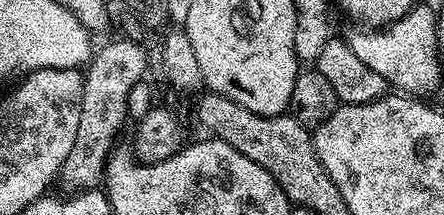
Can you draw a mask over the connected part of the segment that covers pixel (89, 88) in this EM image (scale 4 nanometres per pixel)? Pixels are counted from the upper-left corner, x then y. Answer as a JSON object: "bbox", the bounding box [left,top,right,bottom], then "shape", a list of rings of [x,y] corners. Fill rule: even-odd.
{"bbox":[59,42,147,191],"shape":[[[111,42],[92,53],[83,74],[83,103],[79,105],[77,140],[59,170],[59,178],[68,186],[68,191],[94,190],[102,183],[107,157],[117,146],[115,137],[118,136],[123,121],[128,121],[129,118],[129,92],[144,81],[143,73],[146,70],[147,58],[135,42]]]}

